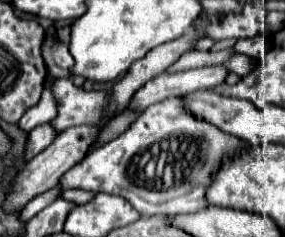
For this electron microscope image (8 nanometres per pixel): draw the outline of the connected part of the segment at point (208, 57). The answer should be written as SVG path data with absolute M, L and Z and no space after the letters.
M225 49L225 51L191 51L191 53L183 53L183 57L175 65L171 65L171 69L167 69L167 71L175 73L175 71L193 69L193 67L215 65L215 63L221 63L221 61L229 59L231 55L233 55L231 49Z

